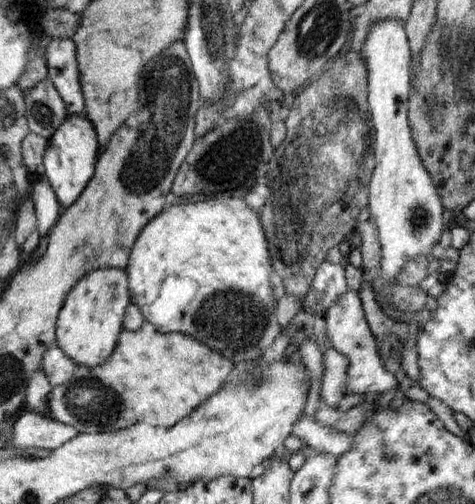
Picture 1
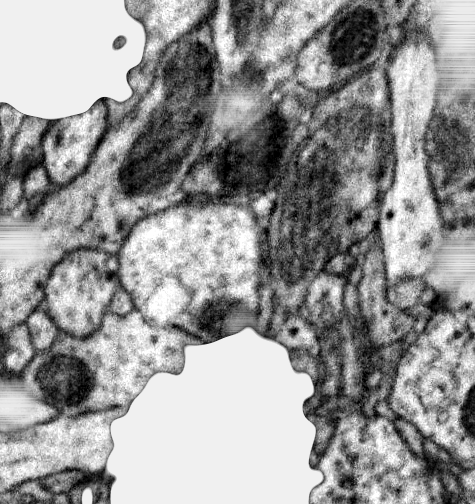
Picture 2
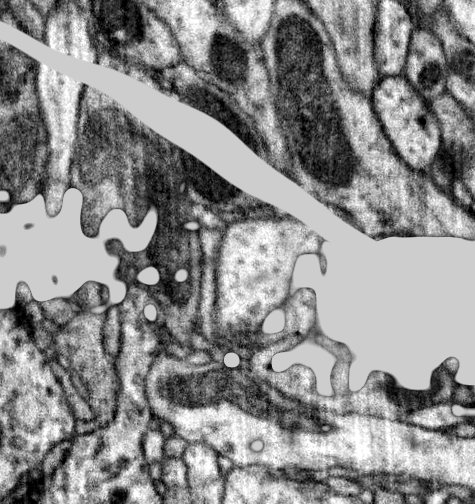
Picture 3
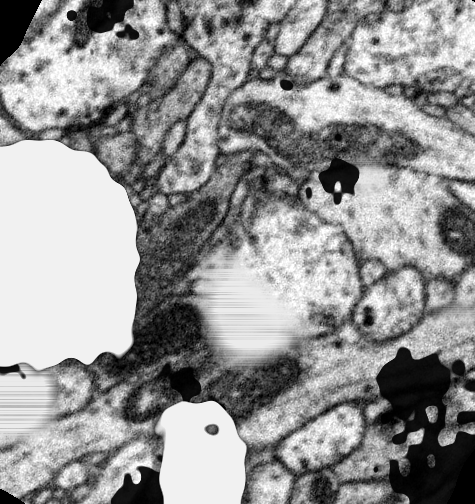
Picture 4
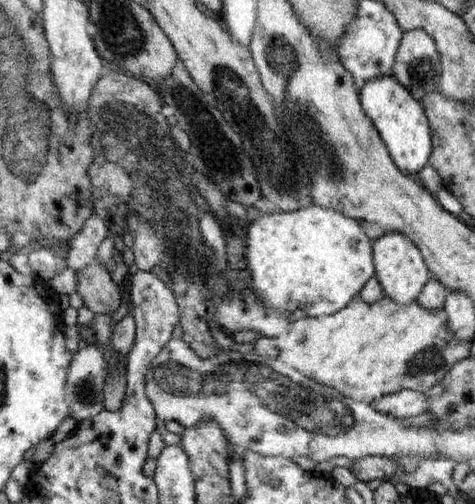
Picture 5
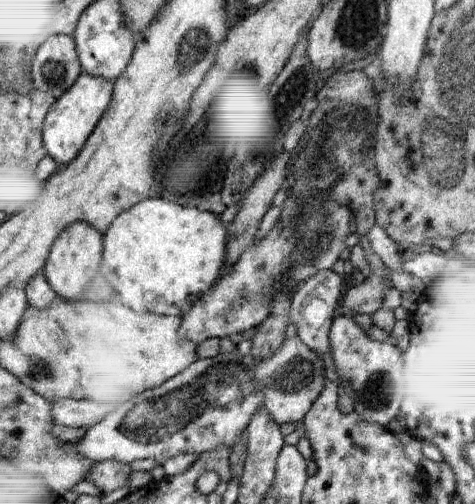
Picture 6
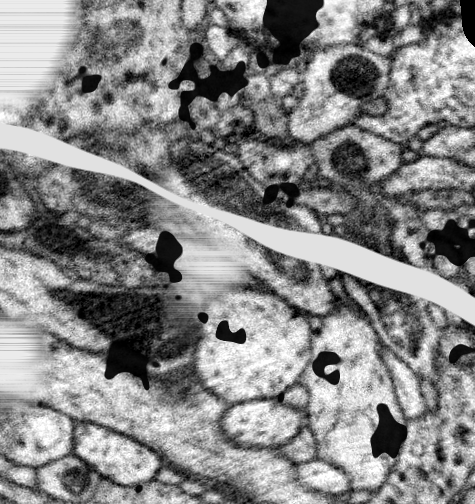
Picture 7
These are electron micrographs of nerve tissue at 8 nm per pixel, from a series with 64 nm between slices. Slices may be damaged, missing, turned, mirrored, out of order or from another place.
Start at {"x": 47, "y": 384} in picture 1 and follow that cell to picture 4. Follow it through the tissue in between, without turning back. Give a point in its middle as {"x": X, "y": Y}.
{"x": 473, "y": 285}

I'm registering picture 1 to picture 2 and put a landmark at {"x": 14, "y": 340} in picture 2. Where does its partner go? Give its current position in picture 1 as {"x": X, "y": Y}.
{"x": 30, "y": 371}

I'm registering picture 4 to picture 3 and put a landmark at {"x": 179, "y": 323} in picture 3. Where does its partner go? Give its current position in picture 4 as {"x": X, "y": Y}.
{"x": 219, "y": 179}

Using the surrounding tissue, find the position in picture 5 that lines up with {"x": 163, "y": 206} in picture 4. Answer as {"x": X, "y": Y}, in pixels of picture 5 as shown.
{"x": 148, "y": 257}

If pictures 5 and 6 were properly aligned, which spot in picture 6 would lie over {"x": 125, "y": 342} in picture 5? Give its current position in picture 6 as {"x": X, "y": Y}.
{"x": 345, "y": 338}

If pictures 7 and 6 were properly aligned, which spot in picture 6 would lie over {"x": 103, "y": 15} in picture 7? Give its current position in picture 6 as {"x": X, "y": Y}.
{"x": 469, "y": 147}

